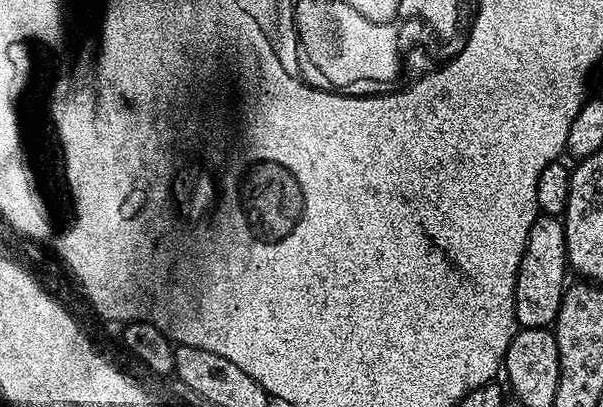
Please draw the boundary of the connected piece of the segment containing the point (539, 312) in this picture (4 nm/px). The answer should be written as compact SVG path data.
M542 215L534 222L528 237L522 267L516 287L516 315L523 329L544 329L558 319L562 297L568 288L568 262L566 260L566 226L557 216Z

